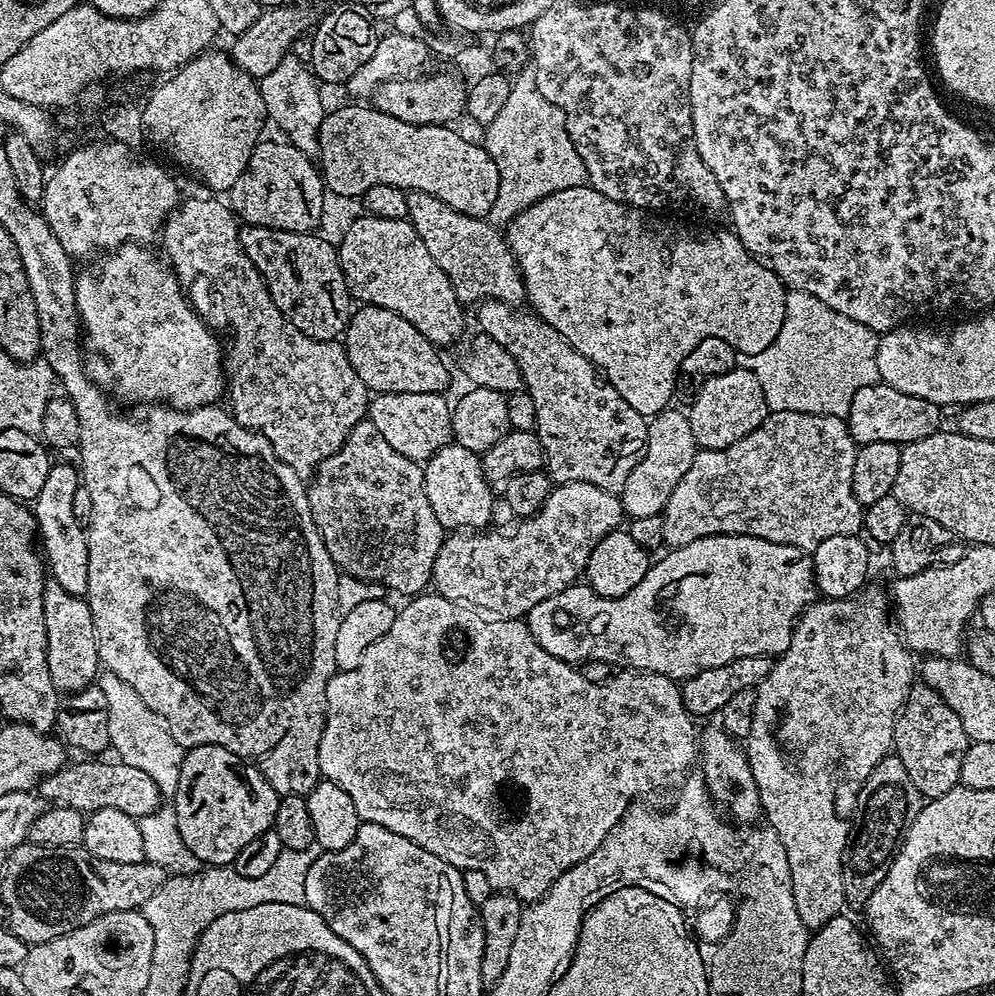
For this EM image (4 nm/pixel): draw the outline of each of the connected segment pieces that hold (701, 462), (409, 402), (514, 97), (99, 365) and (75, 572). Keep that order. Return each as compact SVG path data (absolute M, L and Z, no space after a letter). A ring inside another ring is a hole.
M769 411L767 418L746 438L734 442L734 446L726 446L718 450L705 448L697 451L694 462L690 462L690 470L682 474L682 482L674 486L674 494L670 494L670 502L666 502L662 513L662 519L658 524L658 536L661 541L668 543L669 549L690 546L690 542L698 542L698 538L710 538L711 536L753 536L754 538L766 538L766 542L778 542L786 546L798 546L806 553L813 553L826 538L835 536L855 536L864 528L865 509L858 502L854 494L854 462L858 445L852 439L848 422L842 416L823 416L822 414L806 414L805 412L773 412Z
M382 392L371 397L367 419L378 426L382 438L406 454L406 458L417 462L427 462L434 453L453 439L452 404L447 395L439 392L430 394L402 394L401 392Z
M525 70L512 80L510 98L502 105L502 111L494 117L494 122L486 126L488 132L482 137L484 149L494 158L494 166L498 170L498 190L496 201L492 208L486 213L489 221L497 225L507 225L522 210L534 206L542 198L554 194L558 190L570 190L586 183L588 171L578 154L574 150L574 142L570 142L570 134L564 125L564 111L554 106L554 102L546 102L542 98L542 90L538 90L535 71Z
M129 242L121 244L119 248L109 251L93 268L88 268L84 273L76 276L76 309L80 315L80 326L86 348L93 352L92 364L90 360L90 375L105 392L111 394L117 401L125 400L128 404L140 404L139 406L171 406L177 410L190 408L207 408L215 405L216 400L225 395L226 392L226 356L222 351L222 344L216 341L216 336L204 325L204 320L192 309L190 301L184 297L180 289L180 280L171 272L171 267L164 268L165 261L155 256L154 253L140 242Z
M53 463L46 474L46 482L34 501L34 515L38 540L46 557L46 568L51 579L66 594L87 597L90 586L90 550L85 525L76 517L76 495L81 495L82 477L77 465Z

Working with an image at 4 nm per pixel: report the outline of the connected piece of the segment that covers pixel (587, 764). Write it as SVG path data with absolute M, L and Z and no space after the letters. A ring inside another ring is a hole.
M421 594L411 597L405 603L408 605L404 609L401 607L397 611L394 618L394 626L390 626L388 633L382 638L378 638L378 642L374 642L374 646L370 646L370 650L366 650L366 654L362 654L362 662L358 667L345 672L337 671L336 675L330 678L330 682L326 686L328 718L324 721L322 742L318 746L318 766L320 767L321 777L334 782L334 786L342 786L342 790L346 790L346 794L350 794L350 798L354 798L354 806L358 810L361 821L377 824L378 826L386 826L386 830L394 830L394 834L402 834L402 838L410 838L410 842L430 850L430 854L438 854L438 858L450 862L455 868L461 870L477 868L488 879L489 889L497 892L510 892L522 902L541 900L550 890L552 883L558 878L562 878L562 874L566 874L566 870L570 870L570 866L582 862L590 854L594 854L594 850L598 850L598 846L602 846L606 834L610 834L610 830L614 830L614 826L623 818L624 813L632 807L634 801L639 797L636 796L639 792L652 792L655 788L664 788L675 776L681 775L680 777L683 777L689 771L687 768L691 766L692 759L695 761L698 756L697 721L686 710L684 699L680 693L681 685L677 681L666 678L662 674L654 674L653 672L620 670L609 677L605 684L588 682L583 677L583 674L573 665L546 654L546 650L542 650L542 646L538 646L538 642L534 642L534 634L530 634L527 623L523 619L502 620L499 618L489 618L485 613L467 604L459 604L453 600L447 600L445 596L439 594L428 595Z

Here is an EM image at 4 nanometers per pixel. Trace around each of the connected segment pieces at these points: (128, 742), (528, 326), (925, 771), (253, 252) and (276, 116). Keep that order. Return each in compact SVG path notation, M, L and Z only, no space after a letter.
M105 671L99 677L98 687L102 694L106 694L111 751L116 751L120 755L117 757L123 763L138 766L138 770L152 778L161 797L175 797L178 790L178 774L182 774L185 748L174 742L164 719L154 710L150 710L150 706L146 706L146 702L140 697L138 690L134 690L134 686L126 686L122 678L118 678L113 672Z
M500 300L483 301L475 309L476 320L480 323L479 331L483 335L494 338L498 346L502 346L518 362L520 373L524 379L524 388L534 398L534 410L538 410L536 419L536 437L544 447L546 471L556 484L574 482L590 482L598 486L601 493L619 493L626 478L630 478L630 470L638 466L644 457L644 447L648 441L648 420L614 386L604 379L596 365L590 363L554 326L547 324L544 319L531 310L525 312L519 307L504 304Z
M923 682L913 683L907 702L896 716L892 746L902 766L906 766L906 774L910 774L910 782L918 786L925 801L942 798L942 794L950 794L950 790L958 787L962 758L966 758L969 743L962 718L958 718L930 686Z
M251 226L240 229L242 246L250 262L263 274L274 306L302 334L315 340L334 340L343 337L354 300L342 274L337 245L316 235L320 234Z
M289 54L284 57L282 62L278 62L278 66L274 66L274 70L270 70L270 74L259 77L258 85L262 102L265 103L267 119L269 121L273 120L284 131L282 136L287 143L294 145L298 150L302 150L307 156L315 157L319 153L322 139L320 127L324 124L324 100L320 97L321 85L313 76L311 67L305 61Z

